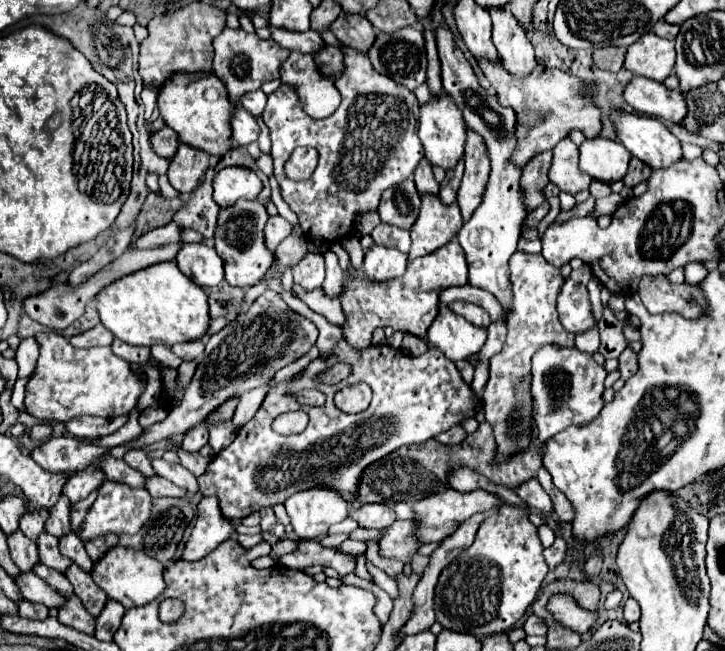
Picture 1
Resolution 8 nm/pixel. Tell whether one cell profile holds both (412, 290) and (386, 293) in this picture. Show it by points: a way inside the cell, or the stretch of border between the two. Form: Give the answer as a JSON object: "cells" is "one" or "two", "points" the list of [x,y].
{"cells":"one","points":[[405,304]]}

